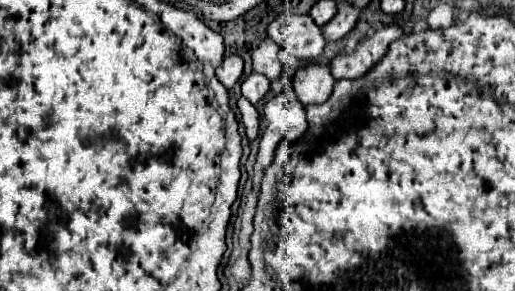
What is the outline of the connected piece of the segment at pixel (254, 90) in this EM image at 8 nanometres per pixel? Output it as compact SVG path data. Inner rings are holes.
M252 72L244 82L242 82L242 96L250 102L250 104L258 104L270 90L270 82L262 76Z

